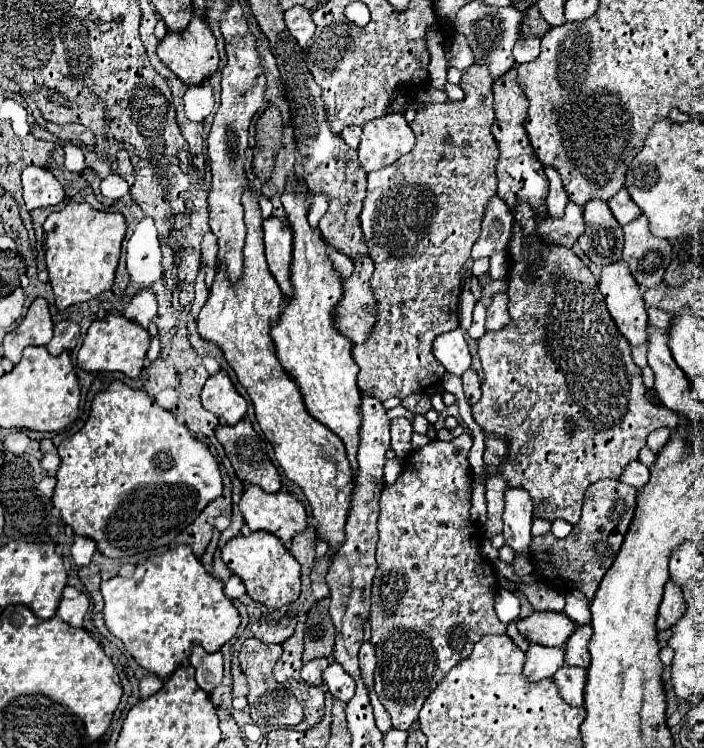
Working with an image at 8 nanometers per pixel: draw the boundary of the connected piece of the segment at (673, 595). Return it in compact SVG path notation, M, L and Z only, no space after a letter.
M668 580L666 582L666 588L664 588L662 602L660 602L660 608L658 608L656 628L658 630L670 628L682 616L684 606L686 606L686 600L682 596L682 588L674 580Z

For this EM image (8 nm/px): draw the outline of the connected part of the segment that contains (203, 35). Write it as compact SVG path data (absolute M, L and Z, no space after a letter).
M198 12L192 14L192 20L186 30L182 32L168 32L156 50L158 58L188 86L188 84L198 84L200 80L208 78L212 72L218 68L218 52L216 52L216 38L206 22Z

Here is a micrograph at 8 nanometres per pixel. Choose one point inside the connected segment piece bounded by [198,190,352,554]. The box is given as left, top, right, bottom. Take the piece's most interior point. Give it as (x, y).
(238, 319)

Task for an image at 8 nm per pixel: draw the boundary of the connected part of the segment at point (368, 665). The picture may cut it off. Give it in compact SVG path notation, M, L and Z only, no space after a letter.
M362 642L358 656L360 656L360 670L362 670L362 676L364 676L366 688L372 688L372 684L374 684L372 672L374 672L374 666L376 666L376 654L374 654L372 644L370 642Z

